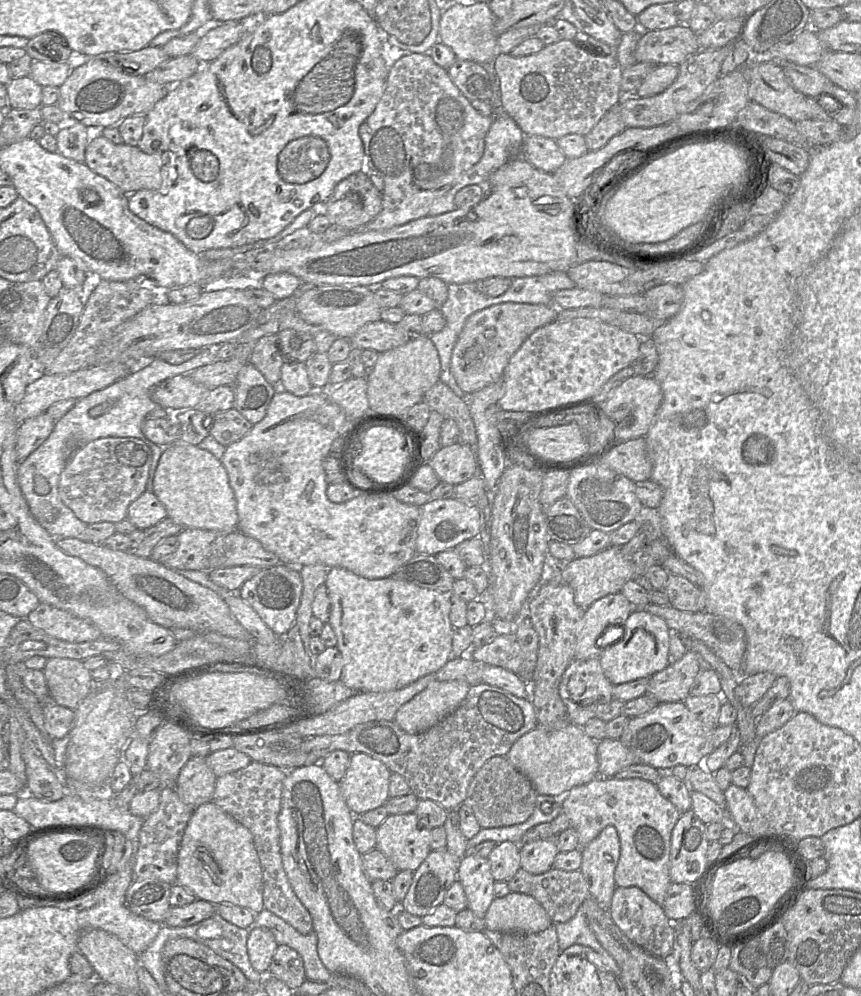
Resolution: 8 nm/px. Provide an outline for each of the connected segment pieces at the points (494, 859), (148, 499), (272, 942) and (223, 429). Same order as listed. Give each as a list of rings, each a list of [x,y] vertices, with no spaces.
[[[509,841],[499,843],[487,858],[494,880],[508,882],[521,868],[520,845]]]
[[[146,491],[130,504],[127,511],[127,520],[138,530],[143,531],[158,524],[166,517],[168,515],[165,506],[154,493]]]
[[[251,927],[247,941],[248,956],[252,967],[266,975],[278,947],[273,933],[264,927]]]
[[[231,408],[215,414],[215,419],[210,428],[210,435],[217,442],[227,447],[243,438],[252,428],[249,422],[238,410]]]

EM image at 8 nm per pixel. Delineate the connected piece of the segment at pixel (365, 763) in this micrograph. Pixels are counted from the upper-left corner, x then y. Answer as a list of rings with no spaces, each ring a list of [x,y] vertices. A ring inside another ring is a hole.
[[[360,752],[350,755],[348,768],[339,781],[339,788],[347,807],[355,816],[360,816],[386,803],[389,799],[390,775],[391,771],[379,760]]]

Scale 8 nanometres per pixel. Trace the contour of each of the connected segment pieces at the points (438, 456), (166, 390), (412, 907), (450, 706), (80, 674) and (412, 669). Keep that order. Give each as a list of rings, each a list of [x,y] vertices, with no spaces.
[[[461,443],[440,447],[428,462],[442,482],[457,485],[479,473],[476,452]]]
[[[181,374],[169,378],[156,385],[151,391],[152,400],[162,408],[174,408],[175,410],[184,410],[194,408],[207,396],[209,391],[207,387],[196,383],[189,375]]]
[[[446,848],[431,851],[414,872],[411,886],[399,904],[399,909],[419,917],[431,913],[443,902],[446,892],[458,879],[459,862]]]
[[[464,680],[432,682],[400,707],[394,721],[408,734],[423,733],[451,714],[470,687]]]
[[[48,658],[43,669],[52,700],[75,710],[91,690],[91,672],[83,662],[67,658]]]
[[[342,567],[329,568],[324,585],[331,602],[328,623],[335,632],[336,647],[343,658],[340,681],[355,693],[403,688],[438,671],[452,657],[453,626],[449,618],[450,601],[446,594],[392,577],[364,578]]]

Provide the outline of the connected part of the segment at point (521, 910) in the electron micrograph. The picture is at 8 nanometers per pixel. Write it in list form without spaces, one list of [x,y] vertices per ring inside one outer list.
[[[518,892],[494,898],[484,921],[488,930],[525,934],[544,931],[553,924],[546,910],[535,898]]]

